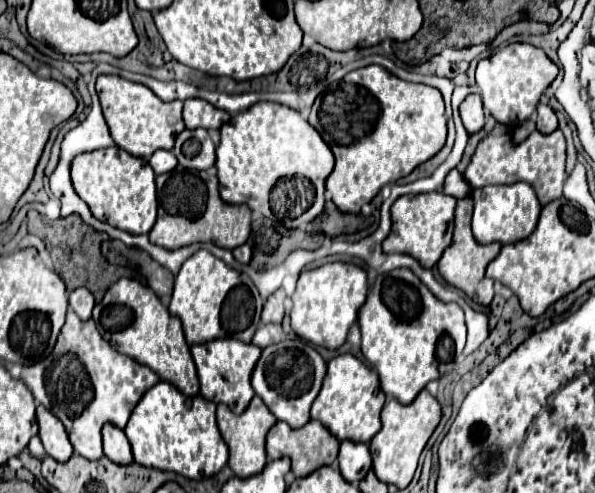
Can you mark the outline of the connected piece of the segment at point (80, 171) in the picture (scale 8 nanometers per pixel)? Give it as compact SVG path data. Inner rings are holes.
M119 147L81 153L71 163L71 179L77 195L89 205L99 221L127 233L149 233L157 219L155 173L141 157L133 157Z

